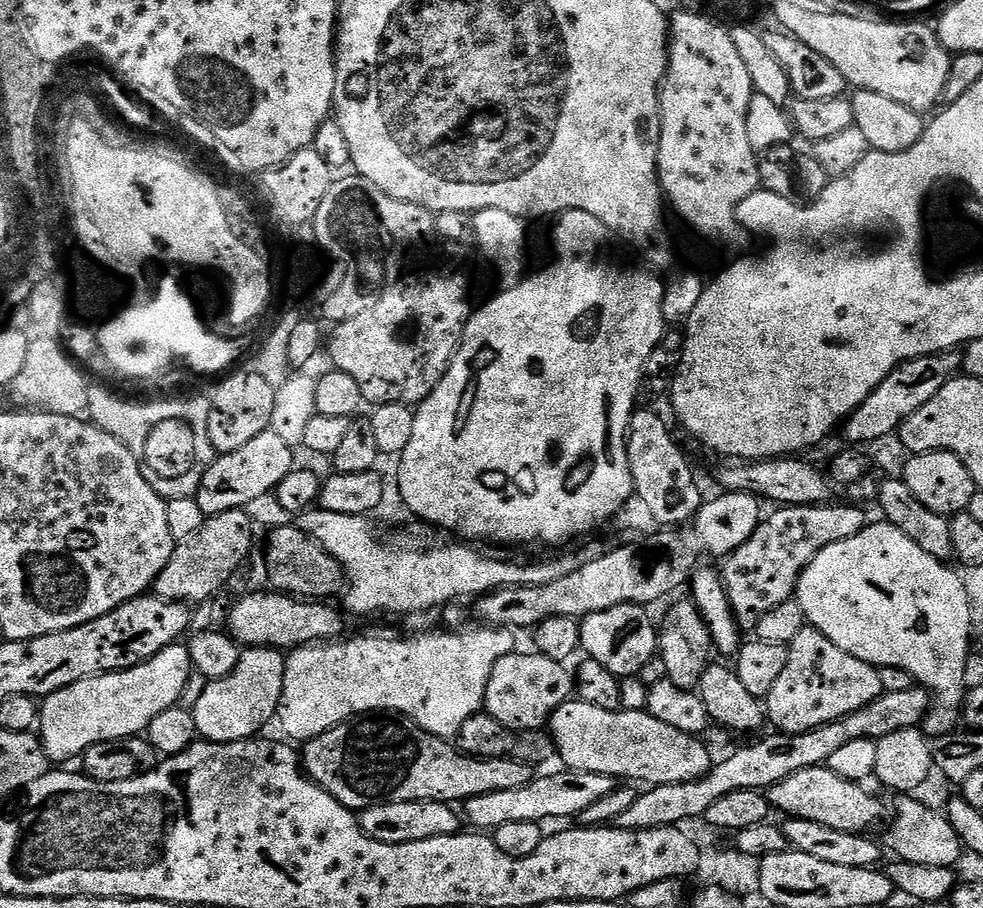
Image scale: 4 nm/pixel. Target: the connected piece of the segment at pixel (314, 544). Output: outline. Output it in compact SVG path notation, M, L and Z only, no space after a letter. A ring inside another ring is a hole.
M299 526L292 528L276 528L268 536L268 549L264 552L264 564L268 567L268 580L273 589L297 598L311 598L316 602L324 602L327 596L336 596L345 591L346 577L344 568L325 550L310 534L306 534Z

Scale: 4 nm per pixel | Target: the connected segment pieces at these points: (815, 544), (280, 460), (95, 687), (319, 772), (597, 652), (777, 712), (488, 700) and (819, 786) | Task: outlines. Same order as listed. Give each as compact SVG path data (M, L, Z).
M794 504L780 506L763 517L754 534L723 561L722 579L732 613L741 629L755 629L756 623L774 606L796 596L796 584L810 562L826 546L854 538L868 527L870 517L856 504Z
M271 430L258 434L258 438L246 442L242 450L217 455L206 470L200 488L194 493L194 499L198 506L202 506L205 517L217 516L235 508L247 509L248 504L254 503L255 500L260 500L263 496L271 497L275 493L282 478L292 472L292 454L294 448Z
M177 642L166 646L150 659L135 664L133 668L88 676L43 697L38 736L49 761L68 760L71 756L80 758L87 748L98 742L147 733L150 722L154 722L162 710L179 705L180 695L186 690L186 682L193 671L187 647Z
M364 712L360 716L351 716L349 720L342 721L320 736L315 736L303 745L302 767L314 783L321 784L330 795L338 798L338 802L342 802L342 806L353 810L363 810L375 804L427 800L455 805L456 800L467 802L475 796L494 794L498 790L518 790L518 786L526 786L534 778L533 765L523 764L512 756L468 756L455 743L430 734L408 717L395 712Z
M619 604L618 606L610 606L610 610L598 610L598 614L590 614L589 616L583 617L580 620L580 647L583 655L587 659L593 660L594 662L602 662L602 666L606 666L606 670L610 670L610 674L614 674L618 677L626 676L640 676L643 673L643 668L653 659L654 661L658 656L658 628L654 623L654 620L649 616L649 609L642 604Z
M806 626L798 638L788 645L788 661L786 670L782 670L778 682L770 689L766 697L766 720L773 724L775 731L780 734L806 734L806 730L814 730L818 726L826 726L846 714L854 714L854 710L862 710L862 706L870 706L874 698L882 695L884 687L880 677L880 669L873 664L862 662L862 658L854 658L854 654L846 654L842 646L834 646L826 634L818 629Z
M513 650L508 656L498 658L496 665L490 670L490 682L486 682L486 694L484 695L483 711L490 714L490 718L502 722L513 734L529 732L535 728L543 729L551 721L554 710L562 706L574 696L574 676L567 672L565 665L554 658L546 658L535 650L520 652Z
M827 766L818 768L807 768L798 770L798 774L790 774L790 778L782 778L782 782L775 784L773 788L767 789L769 805L776 808L788 818L806 818L810 822L822 822L822 826L834 826L834 830L846 830L847 832L867 833L884 816L884 804L872 792L867 792L863 783L838 778Z

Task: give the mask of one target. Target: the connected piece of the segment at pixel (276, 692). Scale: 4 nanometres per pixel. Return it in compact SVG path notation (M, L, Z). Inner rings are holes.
M248 646L240 653L238 666L226 678L209 680L202 698L190 711L194 714L197 733L205 741L225 744L235 740L251 740L280 711L282 682L284 681L283 651L267 646Z

